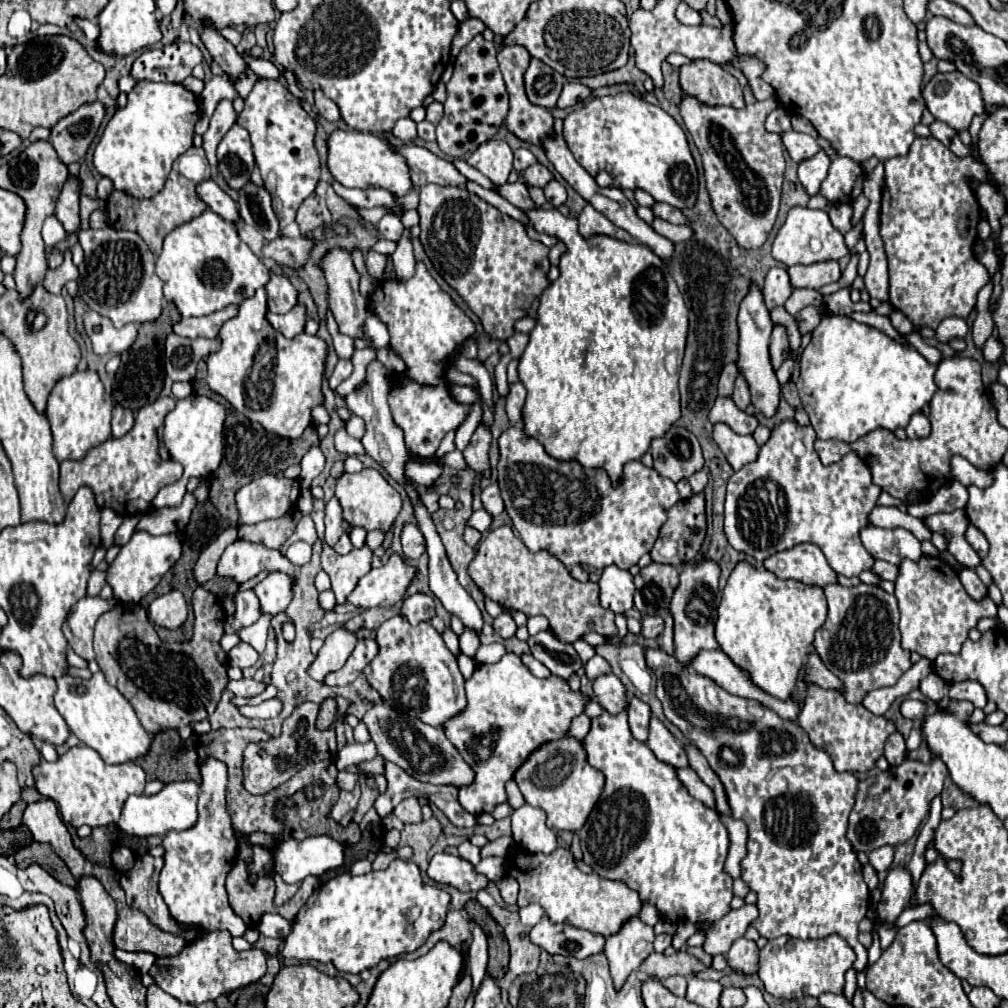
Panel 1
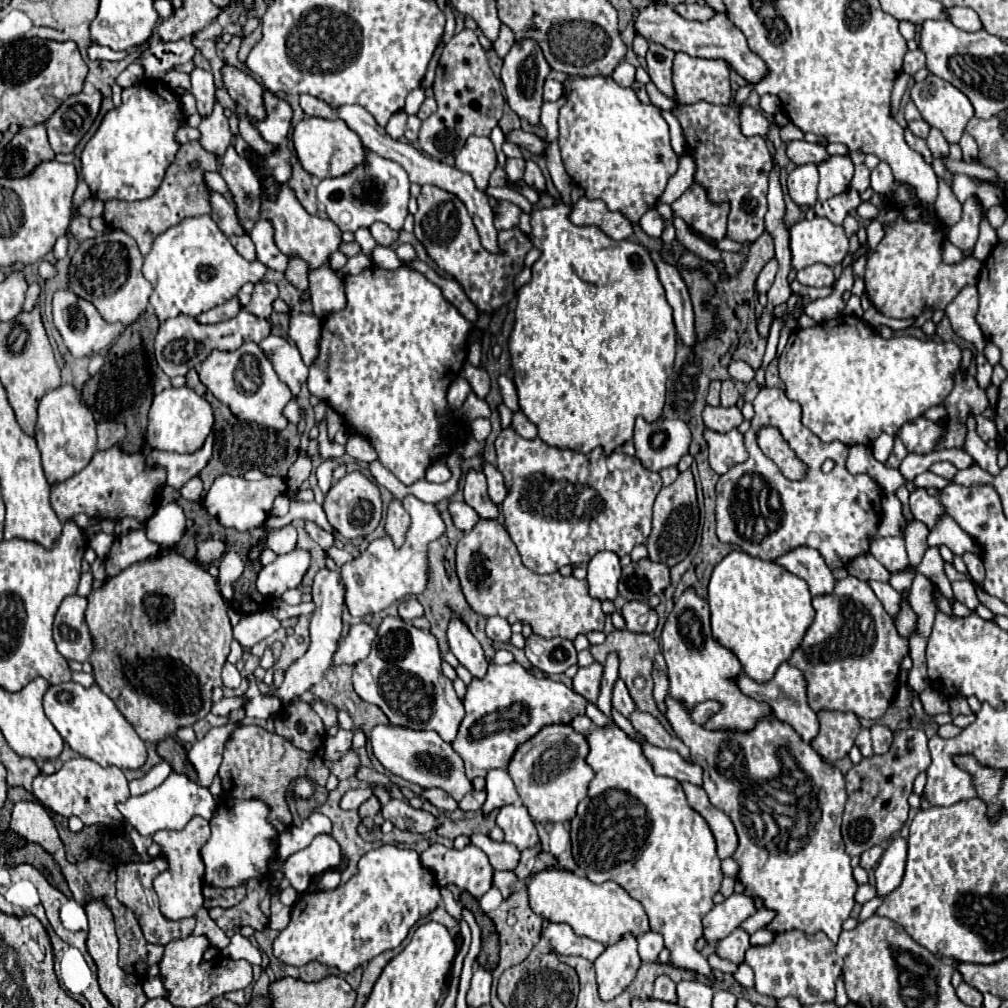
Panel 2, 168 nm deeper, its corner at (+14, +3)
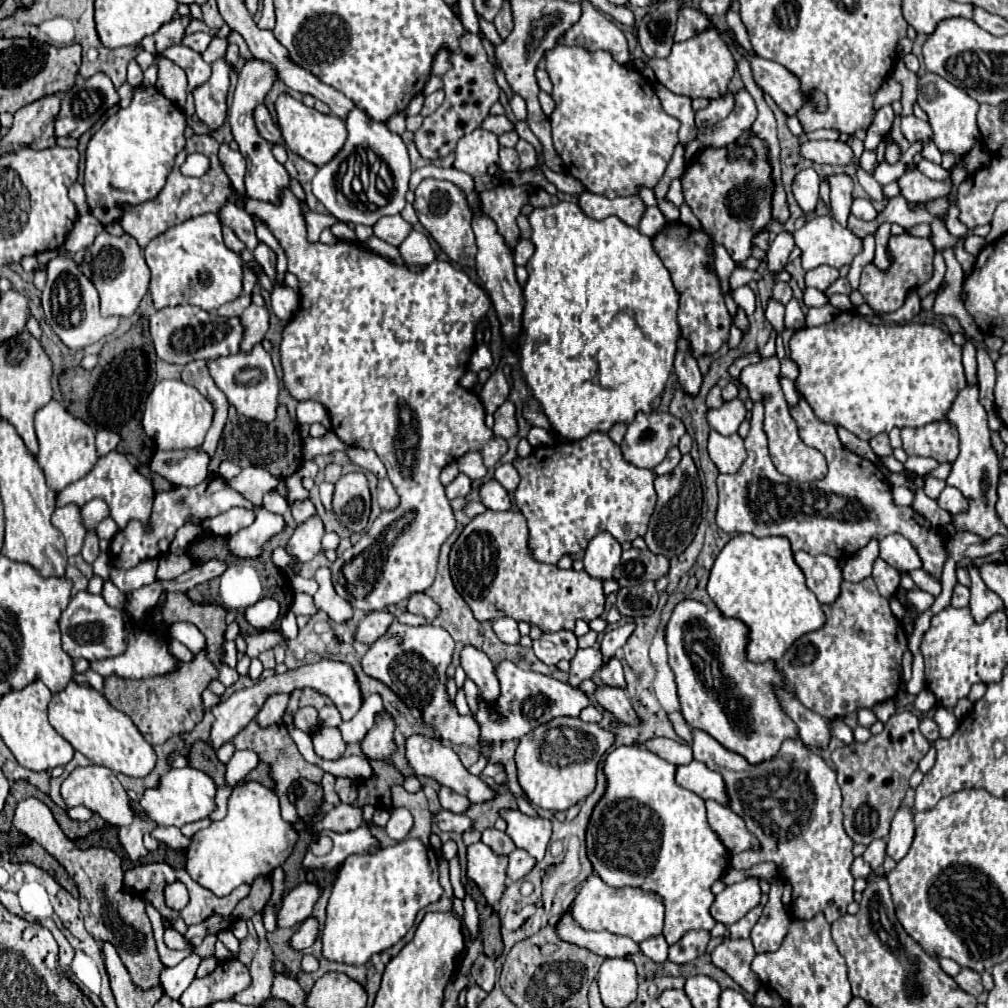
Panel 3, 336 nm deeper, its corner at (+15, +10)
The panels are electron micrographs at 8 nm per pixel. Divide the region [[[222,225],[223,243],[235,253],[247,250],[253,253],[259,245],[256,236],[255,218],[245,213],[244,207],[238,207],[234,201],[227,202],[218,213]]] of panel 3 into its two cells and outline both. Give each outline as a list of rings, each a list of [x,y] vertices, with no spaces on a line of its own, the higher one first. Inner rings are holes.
[[[229,201],[220,210],[218,217],[224,225],[229,226],[235,232],[247,250],[251,253],[255,251],[255,247],[260,243],[256,236],[255,218],[246,214],[243,206],[238,207],[234,201]]]
[[[222,225],[222,236],[223,243],[229,250],[232,250],[235,253],[241,253],[241,251],[245,250],[245,244],[235,235],[235,232],[233,232],[229,226]]]

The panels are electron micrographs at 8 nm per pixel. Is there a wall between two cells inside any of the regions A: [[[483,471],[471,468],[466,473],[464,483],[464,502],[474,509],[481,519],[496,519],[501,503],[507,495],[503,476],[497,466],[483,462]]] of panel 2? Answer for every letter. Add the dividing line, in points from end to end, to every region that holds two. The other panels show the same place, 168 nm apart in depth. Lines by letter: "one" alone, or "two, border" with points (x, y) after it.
A: two, border (483, 471), (486, 480), (486, 495), (499, 507)

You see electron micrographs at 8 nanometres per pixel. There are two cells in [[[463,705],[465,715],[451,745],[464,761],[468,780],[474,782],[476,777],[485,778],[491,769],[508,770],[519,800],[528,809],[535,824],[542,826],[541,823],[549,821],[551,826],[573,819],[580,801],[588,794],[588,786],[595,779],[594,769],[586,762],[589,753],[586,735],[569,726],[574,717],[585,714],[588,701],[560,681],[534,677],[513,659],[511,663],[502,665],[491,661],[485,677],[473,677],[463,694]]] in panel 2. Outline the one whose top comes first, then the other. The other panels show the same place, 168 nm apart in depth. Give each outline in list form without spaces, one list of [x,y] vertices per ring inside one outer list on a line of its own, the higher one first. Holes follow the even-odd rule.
[[[513,659],[502,665],[491,661],[485,677],[473,677],[463,694],[463,705],[465,715],[451,745],[464,761],[468,780],[474,782],[491,769],[508,770],[520,745],[547,725],[570,724],[574,717],[585,714],[588,701],[560,681],[534,677]]]
[[[569,724],[547,725],[516,749],[508,765],[508,772],[516,786],[520,802],[528,809],[535,824],[542,826],[541,823],[549,821],[548,825],[551,826],[554,823],[564,824],[574,818],[580,801],[588,794],[588,786],[595,779],[594,769],[586,762],[587,753],[589,747],[586,735],[577,733]]]

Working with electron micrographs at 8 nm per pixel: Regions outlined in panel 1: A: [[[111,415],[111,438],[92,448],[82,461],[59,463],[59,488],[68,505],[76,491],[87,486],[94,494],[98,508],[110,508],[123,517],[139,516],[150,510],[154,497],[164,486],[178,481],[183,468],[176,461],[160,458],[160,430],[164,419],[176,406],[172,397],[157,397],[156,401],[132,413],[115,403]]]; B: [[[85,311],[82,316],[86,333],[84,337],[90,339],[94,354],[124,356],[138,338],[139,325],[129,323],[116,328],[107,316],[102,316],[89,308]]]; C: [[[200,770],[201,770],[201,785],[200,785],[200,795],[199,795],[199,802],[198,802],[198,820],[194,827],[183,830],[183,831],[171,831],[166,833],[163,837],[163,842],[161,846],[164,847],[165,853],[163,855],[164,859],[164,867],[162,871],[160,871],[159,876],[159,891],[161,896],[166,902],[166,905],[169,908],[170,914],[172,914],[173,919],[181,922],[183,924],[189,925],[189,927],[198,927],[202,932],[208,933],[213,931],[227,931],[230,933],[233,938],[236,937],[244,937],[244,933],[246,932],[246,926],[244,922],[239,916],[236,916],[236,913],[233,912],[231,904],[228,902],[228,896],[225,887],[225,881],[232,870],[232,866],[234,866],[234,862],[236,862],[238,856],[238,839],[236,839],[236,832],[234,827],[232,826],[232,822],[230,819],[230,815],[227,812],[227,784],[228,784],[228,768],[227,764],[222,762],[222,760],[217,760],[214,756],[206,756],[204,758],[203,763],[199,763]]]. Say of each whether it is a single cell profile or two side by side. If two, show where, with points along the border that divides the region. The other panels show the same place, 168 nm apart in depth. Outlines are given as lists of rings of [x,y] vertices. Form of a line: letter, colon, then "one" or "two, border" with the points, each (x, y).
A: two, border (135, 413), (131, 428), (119, 437), (111, 437)
B: one
C: one

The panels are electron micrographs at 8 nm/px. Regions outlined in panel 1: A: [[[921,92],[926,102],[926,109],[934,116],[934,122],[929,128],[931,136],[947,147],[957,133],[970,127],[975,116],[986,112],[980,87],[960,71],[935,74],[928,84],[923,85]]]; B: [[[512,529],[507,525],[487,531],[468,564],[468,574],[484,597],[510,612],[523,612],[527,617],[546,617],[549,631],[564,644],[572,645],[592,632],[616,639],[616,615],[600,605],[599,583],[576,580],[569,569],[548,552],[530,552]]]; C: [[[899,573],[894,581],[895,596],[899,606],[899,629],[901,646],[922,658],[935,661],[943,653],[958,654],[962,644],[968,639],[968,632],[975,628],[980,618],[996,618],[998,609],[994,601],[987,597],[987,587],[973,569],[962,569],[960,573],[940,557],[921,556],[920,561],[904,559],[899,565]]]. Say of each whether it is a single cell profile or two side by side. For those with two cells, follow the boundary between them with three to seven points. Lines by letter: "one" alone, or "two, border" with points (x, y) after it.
A: two, border (934, 119), (940, 119), (947, 123), (956, 133)
B: one
C: two, border (959, 573), (958, 579), (963, 589), (974, 600), (986, 597)

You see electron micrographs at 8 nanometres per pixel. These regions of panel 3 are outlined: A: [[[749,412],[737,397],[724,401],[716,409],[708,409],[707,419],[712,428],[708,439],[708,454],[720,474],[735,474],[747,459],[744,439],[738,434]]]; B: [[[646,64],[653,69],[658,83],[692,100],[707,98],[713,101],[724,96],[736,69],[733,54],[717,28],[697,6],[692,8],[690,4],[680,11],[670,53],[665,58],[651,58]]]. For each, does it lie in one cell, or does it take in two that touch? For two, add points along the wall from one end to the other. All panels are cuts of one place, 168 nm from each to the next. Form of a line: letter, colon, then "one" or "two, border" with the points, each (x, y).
A: two, border (712, 429), (723, 435), (737, 433)
B: two, border (711, 25), (687, 39), (674, 42)

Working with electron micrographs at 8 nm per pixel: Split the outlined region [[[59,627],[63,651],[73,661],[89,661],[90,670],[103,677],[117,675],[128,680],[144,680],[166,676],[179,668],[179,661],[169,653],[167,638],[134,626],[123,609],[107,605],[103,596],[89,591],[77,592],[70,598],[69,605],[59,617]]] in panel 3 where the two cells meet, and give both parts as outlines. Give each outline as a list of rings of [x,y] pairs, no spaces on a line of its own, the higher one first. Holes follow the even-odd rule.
[[[89,591],[77,592],[71,597],[69,605],[59,617],[63,651],[73,661],[84,659],[91,663],[124,654],[128,646],[128,634],[133,626],[123,609],[107,605],[103,596]]]
[[[133,626],[128,634],[128,646],[126,652],[115,658],[92,661],[90,670],[101,674],[103,677],[117,675],[117,677],[128,680],[144,680],[166,676],[174,670],[178,670],[179,661],[169,653],[167,638],[161,638],[157,632],[140,629],[139,626]]]

